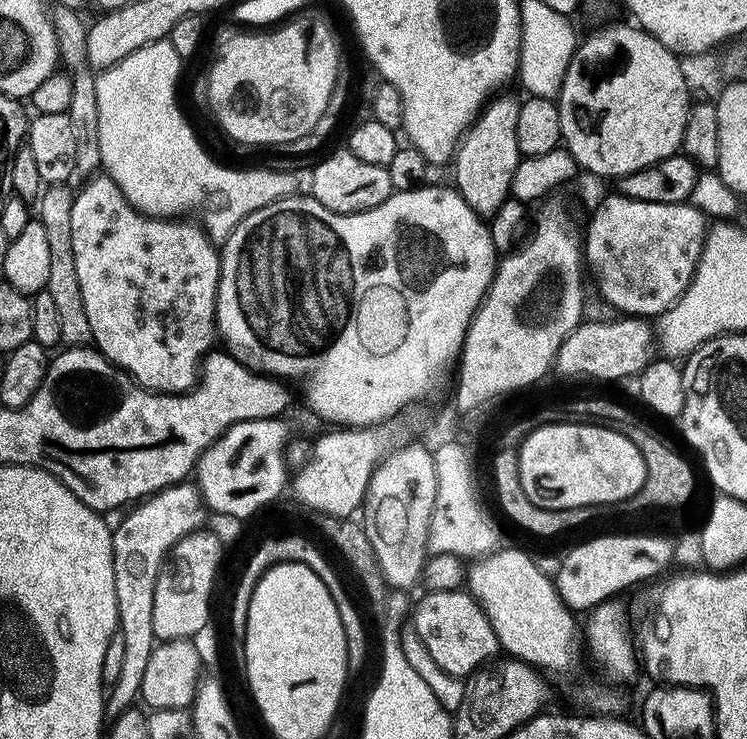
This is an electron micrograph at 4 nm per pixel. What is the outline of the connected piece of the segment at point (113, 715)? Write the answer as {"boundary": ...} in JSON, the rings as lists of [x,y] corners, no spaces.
{"boundary":[[[181,482],[173,487],[164,488],[137,503],[136,508],[120,525],[112,528],[112,557],[114,558],[114,594],[118,598],[118,634],[122,638],[123,657],[122,670],[116,680],[111,681],[104,701],[104,714],[109,721],[117,720],[122,713],[137,703],[142,678],[146,674],[146,665],[150,662],[150,654],[158,641],[154,634],[154,586],[171,550],[189,532],[198,532],[205,527],[204,512],[206,505],[199,488],[192,482]]]}

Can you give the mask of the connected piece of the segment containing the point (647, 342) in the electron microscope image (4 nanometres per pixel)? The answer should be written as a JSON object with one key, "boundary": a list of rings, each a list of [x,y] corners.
{"boundary":[[[616,318],[620,320],[592,320],[581,322],[562,342],[556,355],[555,371],[564,376],[589,376],[592,380],[624,380],[627,376],[639,377],[658,352],[658,336],[653,325],[644,318]]]}

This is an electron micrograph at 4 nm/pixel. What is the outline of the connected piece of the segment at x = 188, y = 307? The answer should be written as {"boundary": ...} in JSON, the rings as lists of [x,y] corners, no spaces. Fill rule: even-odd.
{"boundary":[[[96,174],[83,181],[80,192],[72,197],[70,212],[70,240],[74,246],[74,268],[78,270],[78,286],[82,286],[82,303],[86,305],[86,319],[90,322],[92,344],[108,361],[127,372],[136,383],[152,392],[170,392],[179,394],[189,392],[196,387],[200,378],[200,369],[204,357],[213,351],[217,343],[216,331],[216,295],[220,281],[220,253],[217,245],[208,238],[207,232],[199,223],[188,218],[157,218],[145,216],[139,212],[122,194],[122,190],[107,174]]]}

